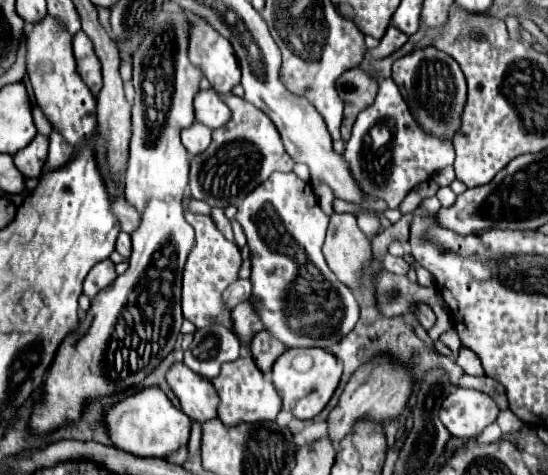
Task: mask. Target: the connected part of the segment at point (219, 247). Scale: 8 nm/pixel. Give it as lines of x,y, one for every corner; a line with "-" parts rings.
188,208
184,210
184,216
188,224
196,230
196,244
186,260
186,268
182,273
182,312
186,320
190,320
196,328
204,328
212,322
220,322
228,328
232,328
230,312
222,306
222,292
228,284
232,284
238,278
238,270
242,264
240,250
234,242
226,240
222,232
216,228
214,220
210,216
194,214

